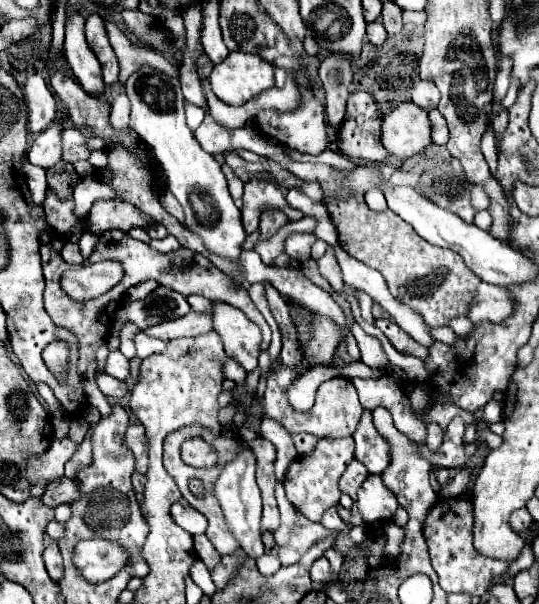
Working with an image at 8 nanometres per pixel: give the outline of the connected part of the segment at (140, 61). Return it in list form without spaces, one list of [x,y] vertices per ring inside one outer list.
[[[106,20],[106,30],[108,30],[110,44],[120,60],[119,82],[122,85],[125,85],[130,74],[140,70],[142,66],[152,66],[164,74],[170,72],[170,74],[174,74],[174,78],[180,78],[178,66],[168,66],[168,60],[164,56],[160,56],[160,52],[152,52],[148,48],[140,48],[138,44],[130,42],[114,22]]]

